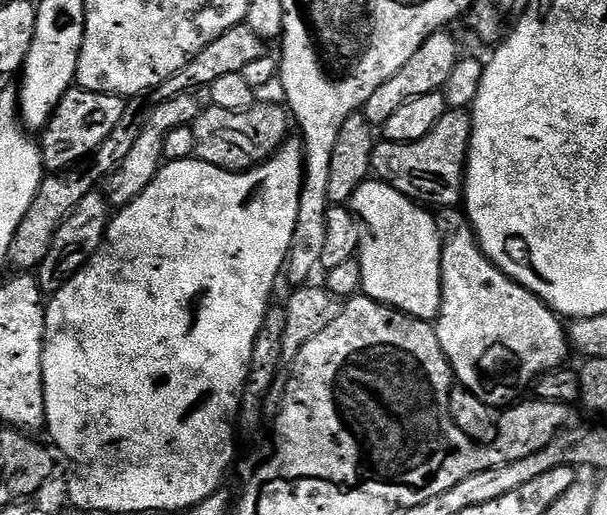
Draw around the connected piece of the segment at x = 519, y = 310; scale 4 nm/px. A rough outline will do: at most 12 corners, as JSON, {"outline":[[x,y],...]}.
{"outline":[[443,207],[439,345],[508,408],[566,366],[566,324]]}

